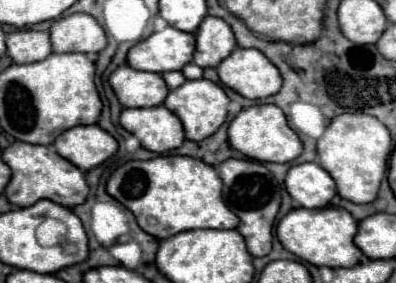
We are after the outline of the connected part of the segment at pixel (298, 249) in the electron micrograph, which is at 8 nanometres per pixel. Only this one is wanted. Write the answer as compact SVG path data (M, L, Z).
M339 207L325 209L293 209L277 225L277 237L281 245L299 259L317 267L353 267L361 261L361 249L353 243L357 235L357 221L349 211Z

